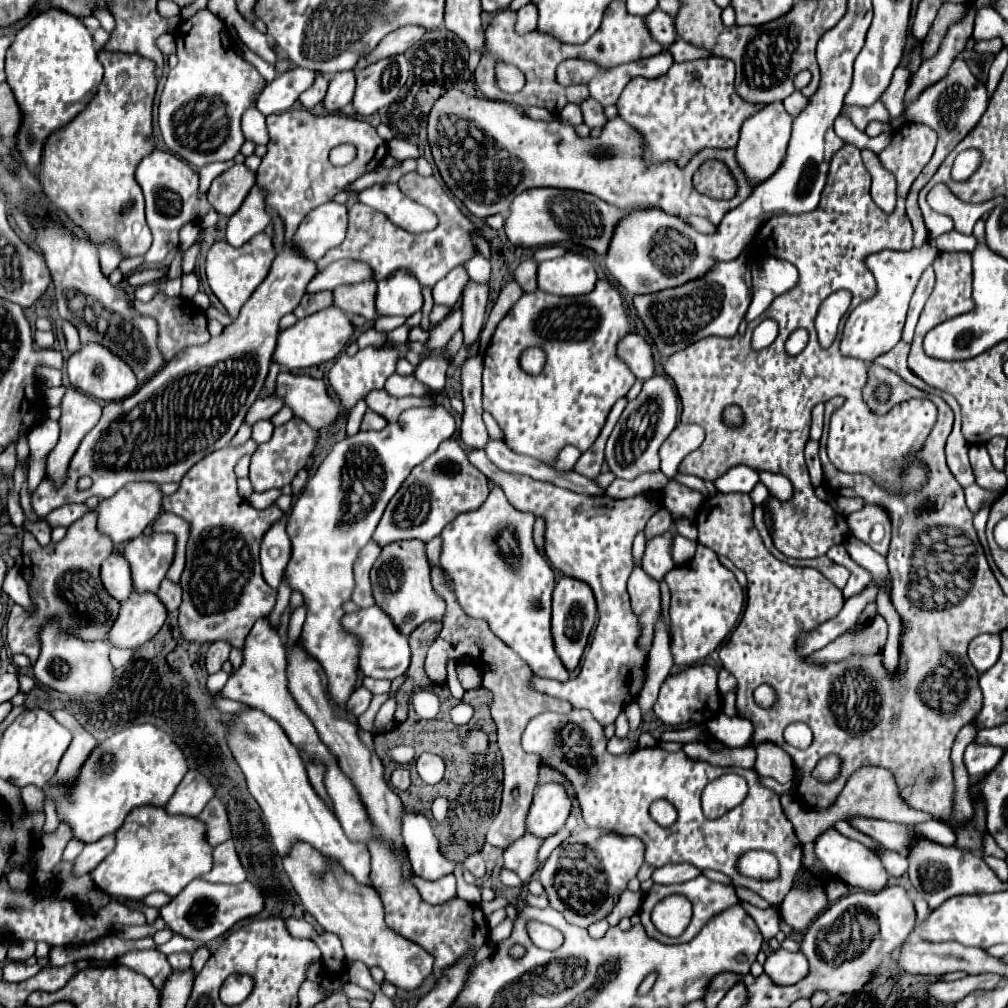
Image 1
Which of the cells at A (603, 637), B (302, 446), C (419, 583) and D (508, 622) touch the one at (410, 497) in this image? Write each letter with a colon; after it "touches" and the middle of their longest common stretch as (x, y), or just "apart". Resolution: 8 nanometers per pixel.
A: touches (476, 467)
B: apart
C: touches (405, 539)
D: touches (466, 512)

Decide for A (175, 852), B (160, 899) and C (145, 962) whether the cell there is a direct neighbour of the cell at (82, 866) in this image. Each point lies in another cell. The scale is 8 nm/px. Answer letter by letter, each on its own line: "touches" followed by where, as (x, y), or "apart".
A: touches (106, 855)
B: apart
C: apart

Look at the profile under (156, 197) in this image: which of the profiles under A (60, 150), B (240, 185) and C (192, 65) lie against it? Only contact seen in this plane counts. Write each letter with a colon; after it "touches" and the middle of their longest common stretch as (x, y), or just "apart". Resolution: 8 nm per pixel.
A: touches (143, 201)
B: touches (208, 199)
C: touches (182, 159)

